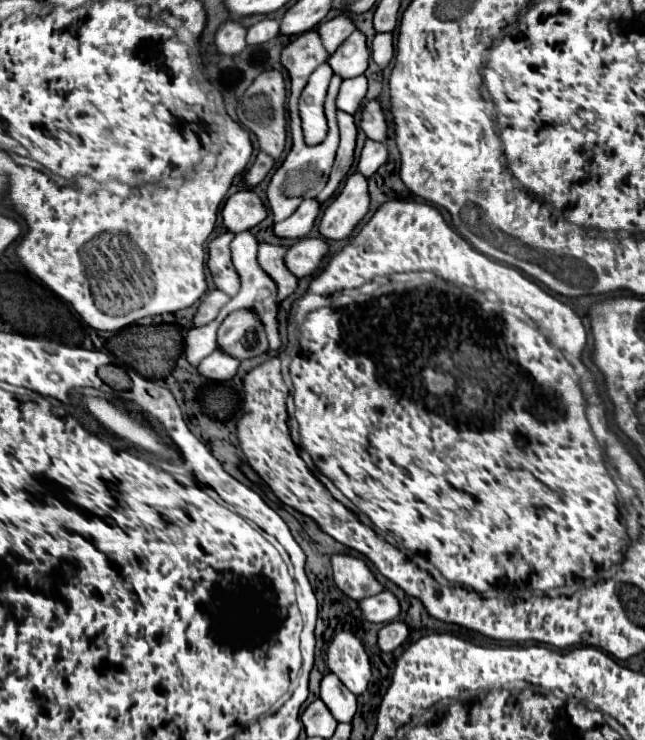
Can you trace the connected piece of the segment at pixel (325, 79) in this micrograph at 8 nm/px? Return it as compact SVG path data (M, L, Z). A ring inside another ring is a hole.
M323 62L309 76L309 82L299 98L299 116L301 116L301 128L303 128L303 138L307 146L321 144L325 138L327 122L323 114L323 100L325 100L325 90L329 86L331 76L333 76L333 70L329 70L327 62Z

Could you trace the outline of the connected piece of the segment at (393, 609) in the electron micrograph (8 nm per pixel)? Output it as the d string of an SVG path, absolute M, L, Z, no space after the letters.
M379 592L375 596L363 598L363 602L359 602L359 608L367 622L377 622L377 624L395 620L401 610L397 598L391 592Z

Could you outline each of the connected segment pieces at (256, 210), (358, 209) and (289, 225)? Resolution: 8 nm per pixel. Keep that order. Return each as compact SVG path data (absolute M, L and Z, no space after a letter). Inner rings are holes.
M241 190L227 198L221 210L221 216L223 216L225 228L233 234L239 234L239 232L251 230L261 220L265 220L267 210L253 190Z
M349 174L341 186L341 192L325 208L319 222L319 234L329 240L343 240L351 234L355 224L369 210L367 178L361 174Z
M313 198L305 200L287 220L273 226L273 234L279 238L291 238L291 240L303 238L311 232L317 214L319 214L319 204Z

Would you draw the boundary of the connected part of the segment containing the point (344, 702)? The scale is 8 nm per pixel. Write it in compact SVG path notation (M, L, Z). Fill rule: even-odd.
M329 672L323 676L319 698L325 702L325 706L331 710L337 722L353 720L357 710L357 700L353 694L349 694L349 690L345 690L345 686L341 686L341 682L337 682L335 674Z

